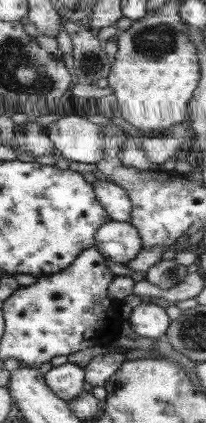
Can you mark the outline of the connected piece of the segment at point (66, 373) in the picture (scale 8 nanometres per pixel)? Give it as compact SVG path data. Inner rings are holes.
M66 361L64 364L51 367L44 374L44 380L61 400L67 402L83 391L84 369Z

